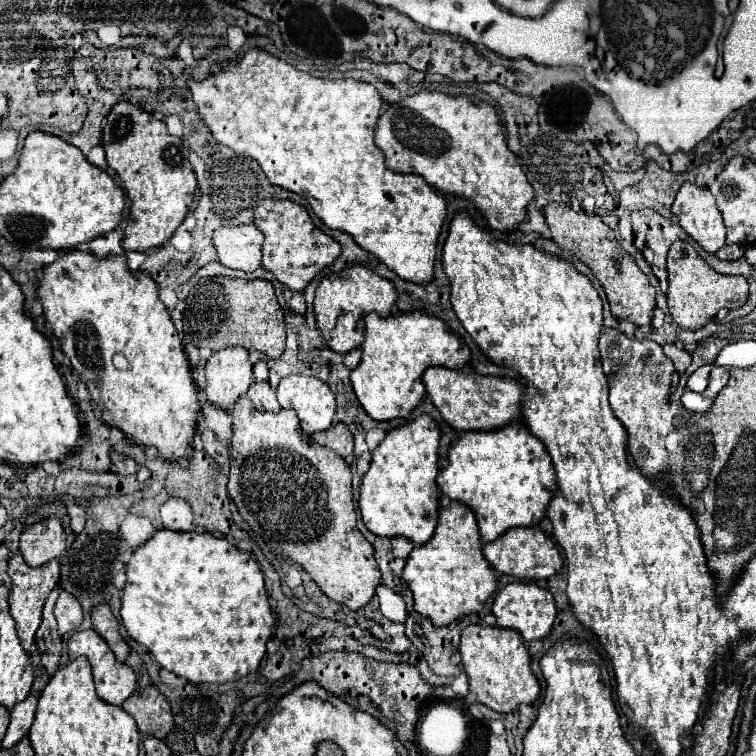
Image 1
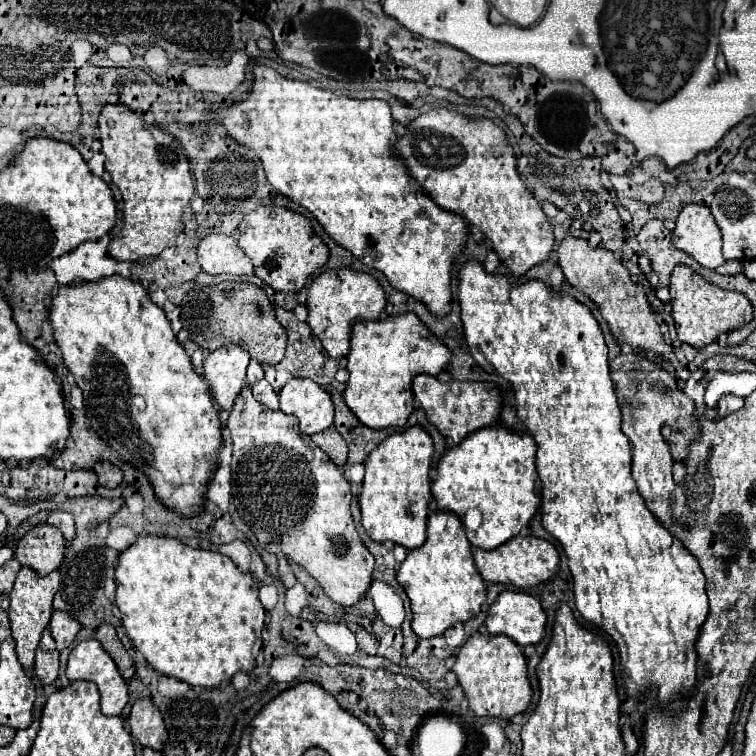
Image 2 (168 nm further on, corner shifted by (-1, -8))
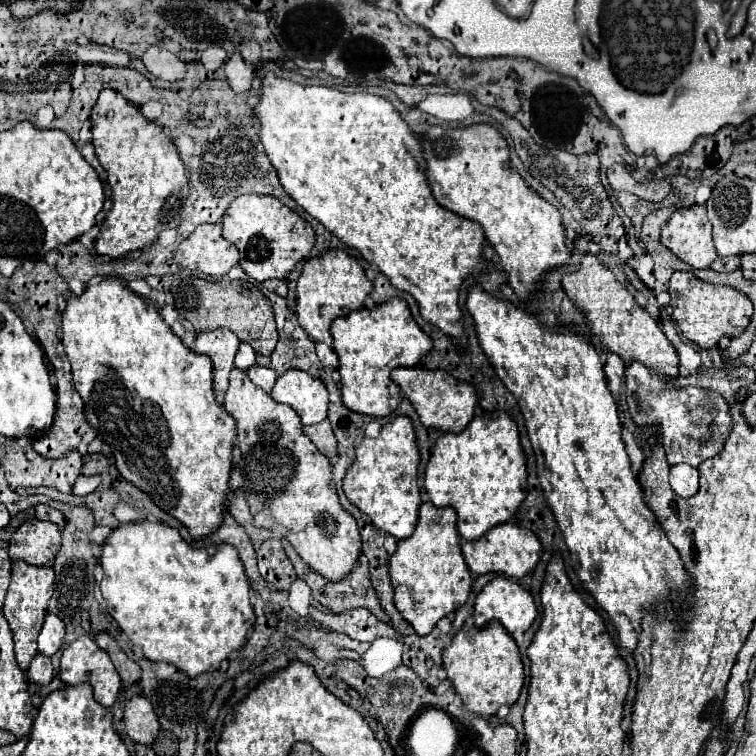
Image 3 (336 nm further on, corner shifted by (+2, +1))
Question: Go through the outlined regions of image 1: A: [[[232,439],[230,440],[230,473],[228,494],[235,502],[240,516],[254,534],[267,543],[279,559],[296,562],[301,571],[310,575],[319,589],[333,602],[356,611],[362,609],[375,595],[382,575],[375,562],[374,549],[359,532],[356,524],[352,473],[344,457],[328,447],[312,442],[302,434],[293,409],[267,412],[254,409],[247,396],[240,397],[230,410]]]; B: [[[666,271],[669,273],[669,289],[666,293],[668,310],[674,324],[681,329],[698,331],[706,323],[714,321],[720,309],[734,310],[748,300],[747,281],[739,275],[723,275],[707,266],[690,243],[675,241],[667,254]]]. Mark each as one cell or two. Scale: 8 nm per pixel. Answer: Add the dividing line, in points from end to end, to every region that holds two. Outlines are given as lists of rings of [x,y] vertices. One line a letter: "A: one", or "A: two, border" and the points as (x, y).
A: one
B: one

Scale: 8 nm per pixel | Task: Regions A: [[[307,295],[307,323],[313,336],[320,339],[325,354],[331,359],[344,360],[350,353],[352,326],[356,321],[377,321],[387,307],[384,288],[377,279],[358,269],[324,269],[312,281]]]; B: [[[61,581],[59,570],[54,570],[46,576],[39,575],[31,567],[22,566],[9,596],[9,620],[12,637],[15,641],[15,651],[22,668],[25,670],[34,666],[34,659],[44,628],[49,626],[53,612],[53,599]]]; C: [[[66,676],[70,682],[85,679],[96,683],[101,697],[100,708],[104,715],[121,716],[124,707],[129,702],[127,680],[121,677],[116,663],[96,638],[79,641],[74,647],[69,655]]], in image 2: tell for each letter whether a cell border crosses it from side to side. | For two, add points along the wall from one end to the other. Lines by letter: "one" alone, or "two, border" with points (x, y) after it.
A: one
B: one
C: one

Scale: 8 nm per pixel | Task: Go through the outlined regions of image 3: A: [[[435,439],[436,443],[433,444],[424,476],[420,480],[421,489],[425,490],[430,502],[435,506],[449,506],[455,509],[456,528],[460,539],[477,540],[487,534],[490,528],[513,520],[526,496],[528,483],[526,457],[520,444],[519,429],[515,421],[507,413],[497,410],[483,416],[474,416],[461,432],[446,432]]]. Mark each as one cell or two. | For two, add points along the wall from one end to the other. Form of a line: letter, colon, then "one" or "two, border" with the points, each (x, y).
A: one

